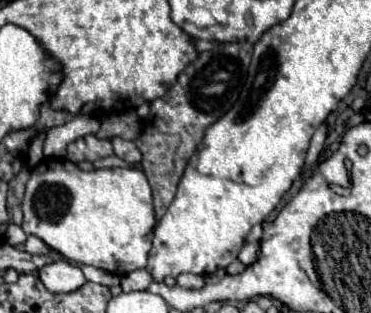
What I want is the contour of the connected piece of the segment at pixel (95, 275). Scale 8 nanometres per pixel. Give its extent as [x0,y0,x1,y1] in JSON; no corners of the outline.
[78,265,120,287]

